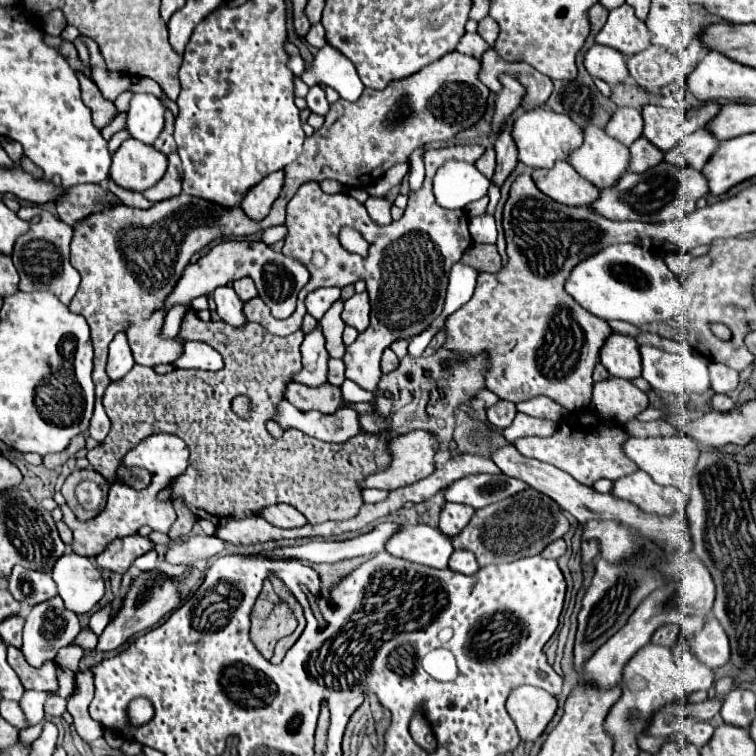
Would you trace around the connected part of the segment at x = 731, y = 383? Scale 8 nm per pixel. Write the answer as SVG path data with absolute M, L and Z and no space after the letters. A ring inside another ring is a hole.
M711 364L709 378L713 392L731 392L739 384L739 374L725 364Z

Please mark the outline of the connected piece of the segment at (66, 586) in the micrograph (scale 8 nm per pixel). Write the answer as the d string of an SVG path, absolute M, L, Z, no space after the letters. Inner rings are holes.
M75 552L63 554L51 574L59 588L59 596L65 602L65 608L77 616L91 612L91 608L105 594L105 580L101 570L89 558Z

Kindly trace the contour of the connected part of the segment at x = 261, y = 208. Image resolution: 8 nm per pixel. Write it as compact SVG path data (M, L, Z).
M273 172L269 174L261 184L257 184L255 188L251 188L241 204L243 212L253 218L253 220L261 220L269 214L273 202L279 198L283 186L283 172Z

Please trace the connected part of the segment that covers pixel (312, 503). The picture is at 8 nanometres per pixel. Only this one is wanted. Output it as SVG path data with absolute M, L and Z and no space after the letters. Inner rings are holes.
M189 310L183 318L181 340L201 340L211 344L225 360L225 368L219 372L201 372L201 370L173 370L171 374L159 376L153 368L135 364L127 376L119 382L107 386L103 394L103 408L111 420L111 432L107 438L87 452L91 466L103 474L105 478L113 478L117 466L123 456L137 446L137 442L145 440L151 434L175 434L189 448L189 465L185 474L175 478L167 487L171 498L183 498L189 510L207 518L213 524L221 526L227 520L225 516L247 518L259 514L265 506L271 504L289 504L295 506L311 524L327 522L327 520L349 520L357 516L361 508L361 488L359 482L377 470L383 470L389 464L387 454L387 434L369 434L369 440L347 440L343 444L327 444L315 438L301 434L299 430L287 430L279 440L271 438L265 430L265 422L271 418L273 408L283 398L283 390L289 384L289 378L301 370L301 352L299 346L303 342L303 332L297 330L285 338L269 334L261 324L249 322L243 328L233 328L225 322L201 322L195 310ZM235 396L247 396L251 400L249 418L239 418L231 412L231 400Z

